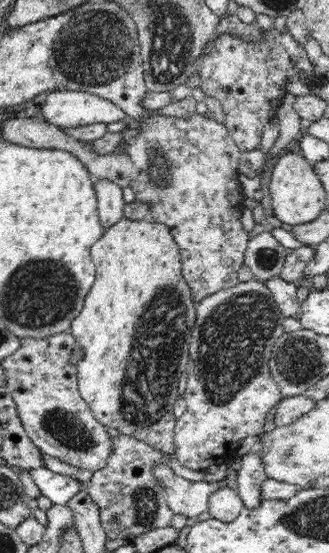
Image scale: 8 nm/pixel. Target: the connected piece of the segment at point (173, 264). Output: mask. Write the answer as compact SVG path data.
M121 217L111 229L104 231L97 243L91 247L91 257L93 263L97 267L97 277L93 287L89 291L85 299L83 309L72 323L69 332L75 337L75 342L79 343L79 349L83 353L81 361L77 361L77 375L78 386L81 397L87 402L91 408L93 416L103 426L107 428L116 429L120 434L137 438L145 443L155 446L163 457L166 459L170 453L174 453L174 431L176 427L176 418L173 413L173 405L177 401L177 387L181 381L181 373L185 371L185 365L188 365L189 351L188 341L190 340L190 333L195 326L197 317L196 304L193 302L193 294L191 288L187 285L187 280L183 278L182 273L182 259L180 258L179 246L171 235L171 230L163 223L157 223L150 218L144 220L129 220L126 217Z

